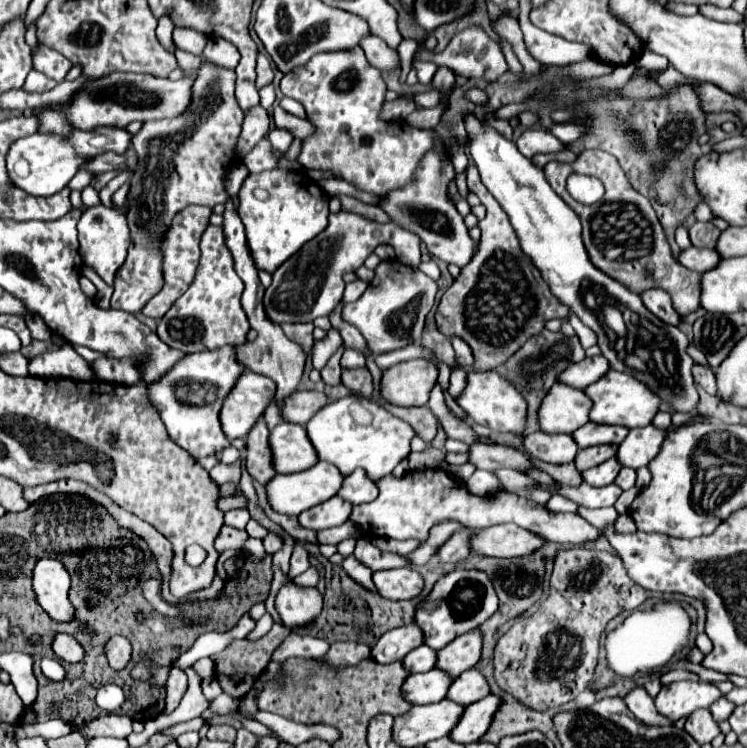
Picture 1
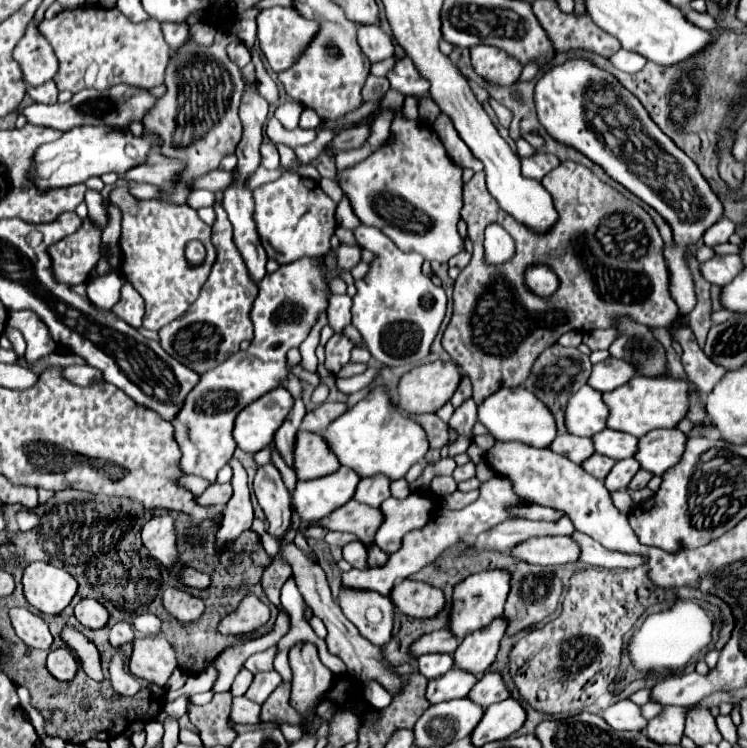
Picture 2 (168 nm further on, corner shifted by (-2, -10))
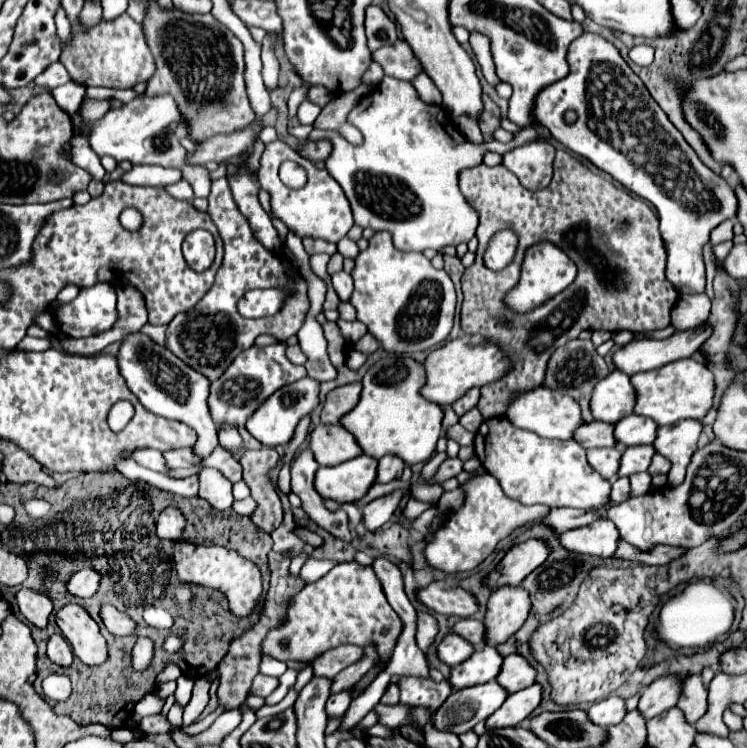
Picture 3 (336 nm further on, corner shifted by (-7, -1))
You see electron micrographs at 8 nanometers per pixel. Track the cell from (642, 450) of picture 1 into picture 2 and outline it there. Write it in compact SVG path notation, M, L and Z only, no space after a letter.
M677 428L651 430L643 438L639 438L639 450L635 452L635 460L643 470L661 476L665 470L679 462L685 440L687 436Z

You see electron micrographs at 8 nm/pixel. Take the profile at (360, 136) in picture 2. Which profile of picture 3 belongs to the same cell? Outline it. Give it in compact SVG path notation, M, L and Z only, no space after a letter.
M306 141L296 151L308 161L324 161L324 157L330 155L332 145L328 141Z

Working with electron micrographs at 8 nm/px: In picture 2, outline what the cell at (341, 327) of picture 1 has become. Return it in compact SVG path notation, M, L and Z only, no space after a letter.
M333 294L329 298L327 320L329 320L329 326L335 332L343 332L343 328L351 322L351 312L349 310L351 310L351 298L347 294L343 294L343 296Z

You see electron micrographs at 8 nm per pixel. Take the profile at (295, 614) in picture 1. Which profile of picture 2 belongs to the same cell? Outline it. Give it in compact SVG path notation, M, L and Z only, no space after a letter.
M297 642L289 650L289 666L293 670L291 704L305 716L303 724L309 724L315 718L317 698L331 686L333 674L321 664L313 642Z

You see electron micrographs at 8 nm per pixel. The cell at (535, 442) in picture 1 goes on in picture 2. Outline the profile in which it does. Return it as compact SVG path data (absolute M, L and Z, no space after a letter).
M563 434L563 436L557 436L551 446L547 446L549 450L555 450L557 454L565 454L567 458L577 460L579 464L583 460L587 460L595 450L593 450L593 442L591 438L579 438L579 436L571 436L571 434Z

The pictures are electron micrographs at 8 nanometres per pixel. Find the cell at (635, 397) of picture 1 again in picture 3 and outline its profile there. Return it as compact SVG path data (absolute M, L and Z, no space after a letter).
M678 359L656 371L644 371L632 375L632 385L636 389L634 413L652 417L658 425L672 425L682 419L702 419L714 401L714 375L698 359Z

